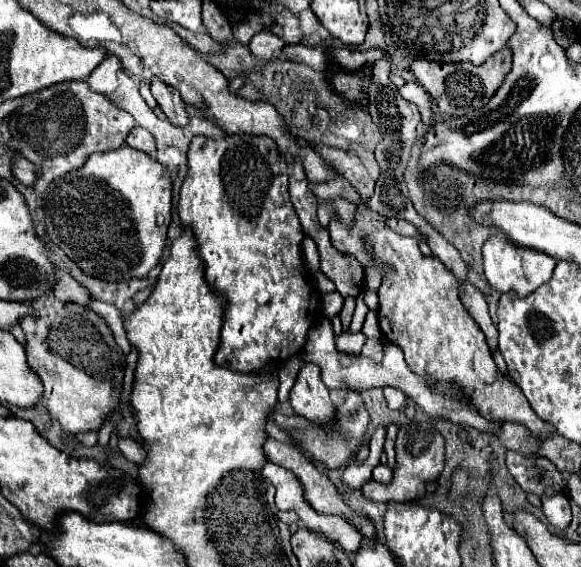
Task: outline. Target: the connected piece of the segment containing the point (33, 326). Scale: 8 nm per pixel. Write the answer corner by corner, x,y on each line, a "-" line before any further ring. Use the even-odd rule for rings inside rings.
43,295
39,299
31,301
31,309
35,315
27,315
19,321
23,333
25,333
25,353
27,363
31,371
41,379
43,383
43,395
41,403
49,411
51,419
59,421
65,433
77,435
101,429
101,423
107,415
111,415
121,405
121,383
123,383
123,353
107,327
105,319
97,315
95,311
77,305
77,303
59,303
53,299
53,295

